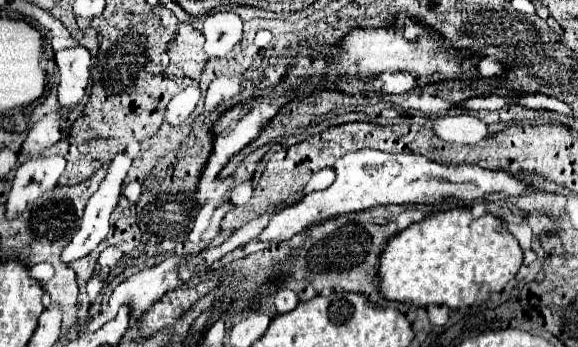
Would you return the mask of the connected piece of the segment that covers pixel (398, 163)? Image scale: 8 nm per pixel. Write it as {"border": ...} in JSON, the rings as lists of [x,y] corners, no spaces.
{"border":[[[361,149],[347,153],[343,159],[339,159],[333,165],[337,177],[333,185],[325,191],[313,191],[303,197],[297,205],[291,205],[289,209],[281,209],[275,213],[269,221],[269,225],[259,233],[259,237],[251,239],[247,245],[235,249],[235,253],[227,253],[221,261],[217,261],[211,269],[217,271],[225,265],[229,265],[235,259],[247,257],[255,251],[269,249],[275,243],[281,243],[285,239],[291,239],[293,235],[305,231],[307,227],[325,221],[327,217],[343,215],[343,213],[353,213],[353,211],[363,211],[371,209],[377,205],[407,205],[407,203],[437,203],[445,199],[461,199],[461,201],[475,201],[475,199],[485,199],[485,201],[501,201],[517,195],[525,195],[531,191],[539,191],[531,183],[521,181],[519,177],[505,173],[505,171],[489,171],[479,165],[441,165],[435,163],[423,155],[413,155],[413,153],[383,153],[375,149]]]}

